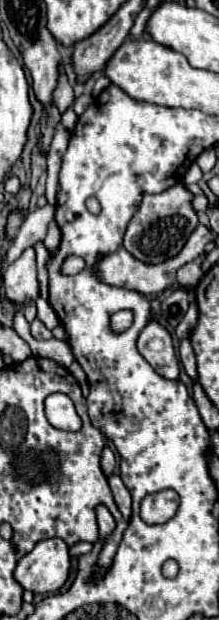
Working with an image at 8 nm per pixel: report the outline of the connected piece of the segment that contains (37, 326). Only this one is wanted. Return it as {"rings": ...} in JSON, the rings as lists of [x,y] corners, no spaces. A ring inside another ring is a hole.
{"rings":[[[36,317],[30,324],[31,334],[38,340],[48,340],[53,337],[52,332]]]}

